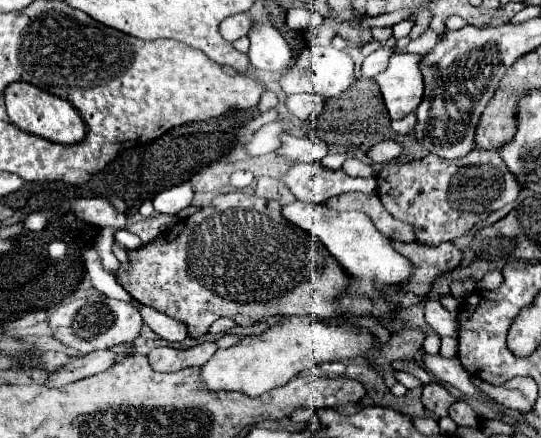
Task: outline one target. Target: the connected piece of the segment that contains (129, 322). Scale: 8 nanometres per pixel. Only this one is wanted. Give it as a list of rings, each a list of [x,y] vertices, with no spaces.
[[[87,296],[61,304],[55,312],[51,312],[47,324],[59,342],[81,354],[89,354],[93,350],[105,350],[117,344],[133,342],[139,336],[143,318],[141,312],[129,302],[113,300],[107,296]]]

